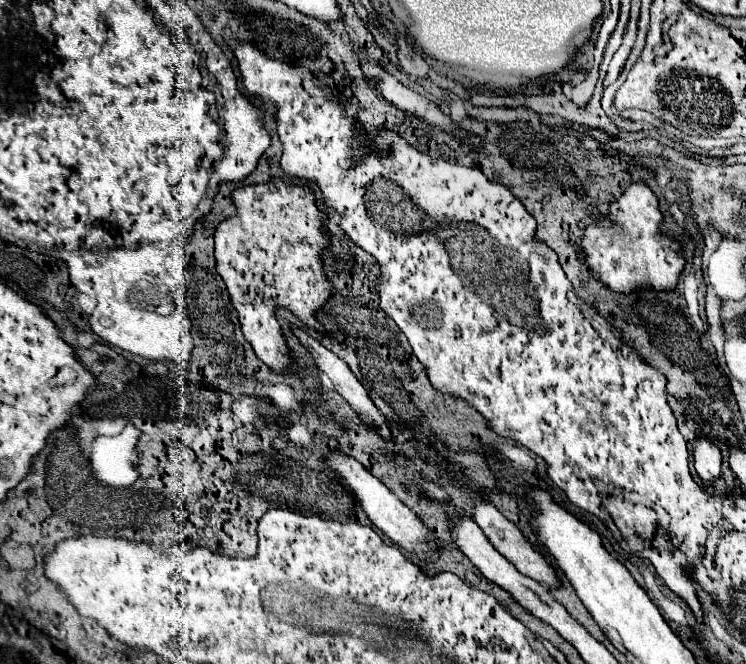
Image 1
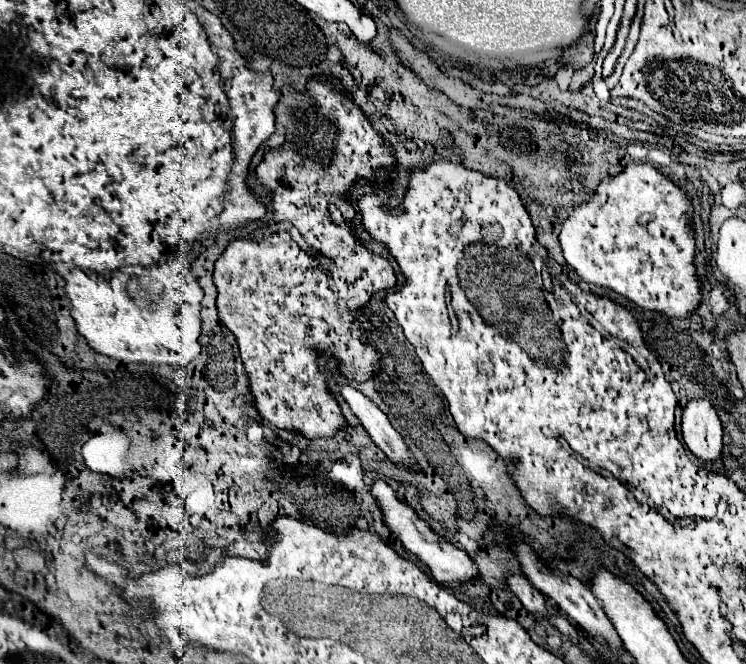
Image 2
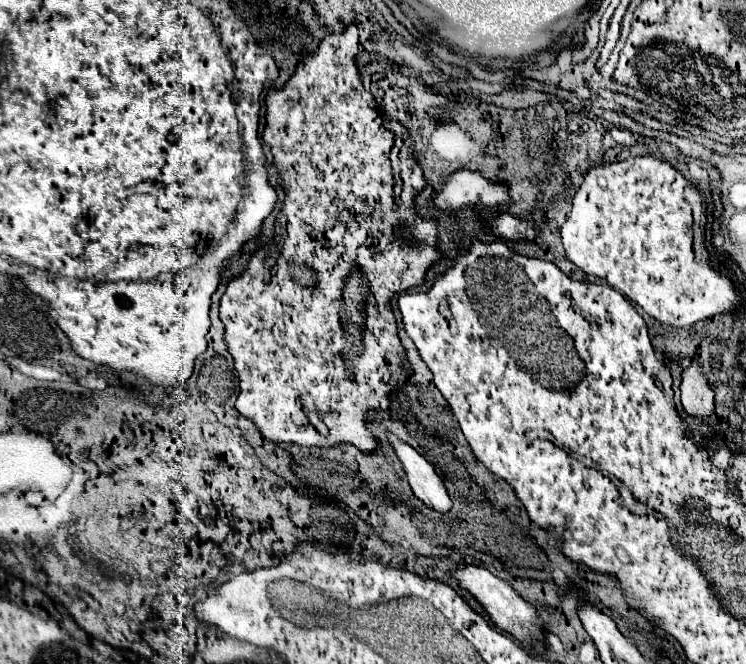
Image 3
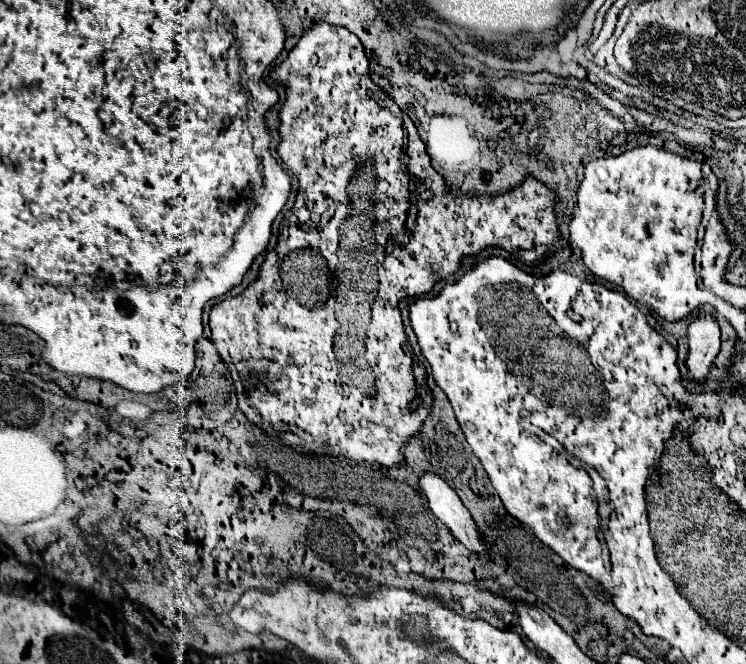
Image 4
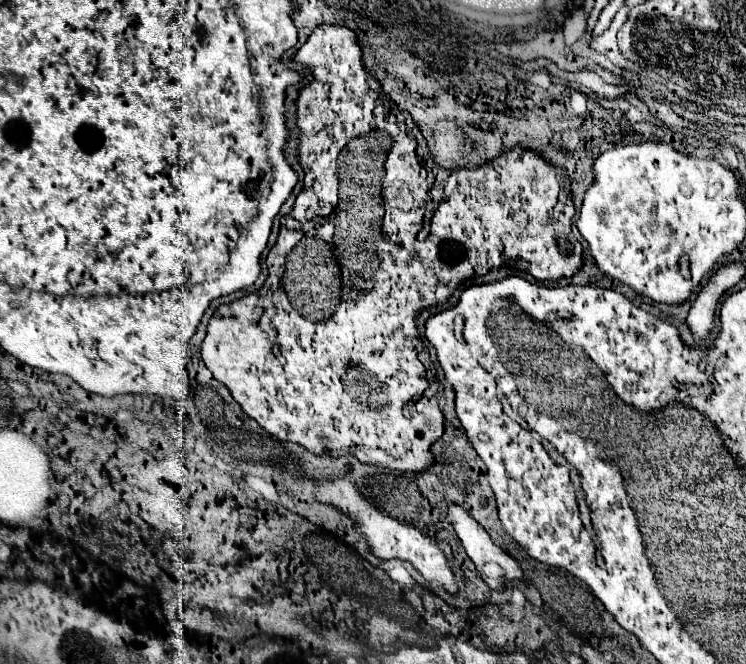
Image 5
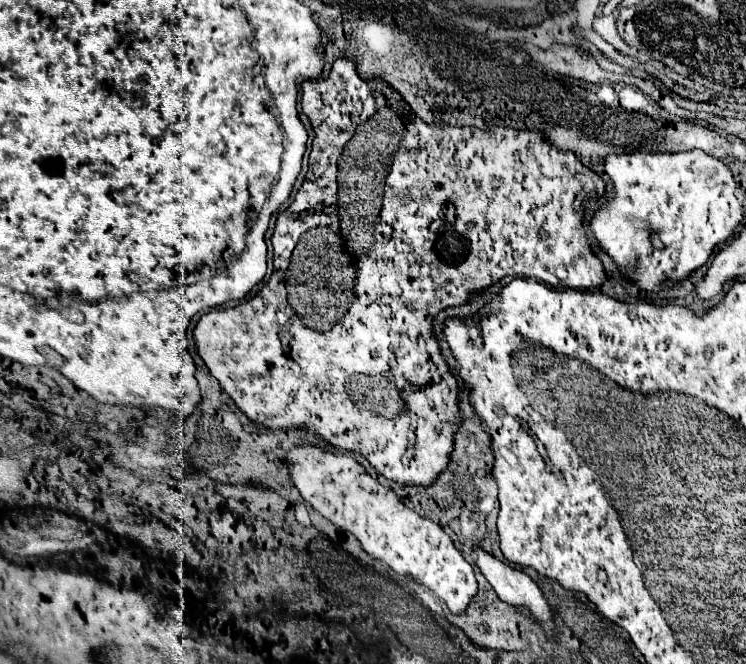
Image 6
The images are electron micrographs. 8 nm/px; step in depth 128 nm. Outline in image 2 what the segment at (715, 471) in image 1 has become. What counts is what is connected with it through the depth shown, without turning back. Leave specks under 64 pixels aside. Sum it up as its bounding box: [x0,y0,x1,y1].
[682,400,722,462]

